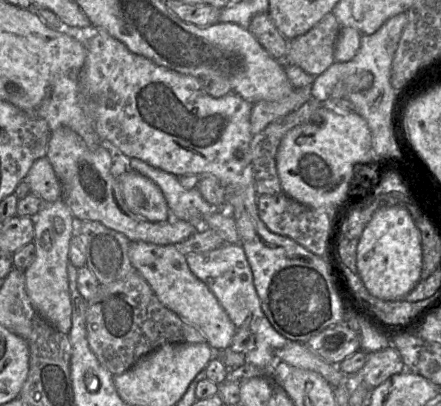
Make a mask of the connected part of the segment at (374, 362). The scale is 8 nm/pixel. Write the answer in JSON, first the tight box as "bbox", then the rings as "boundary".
{"bbox":[358,345,406,389],"boundary":[[[391,345],[385,349],[367,354],[364,366],[358,371],[368,389],[374,389],[389,377],[406,371],[397,349]]]}

